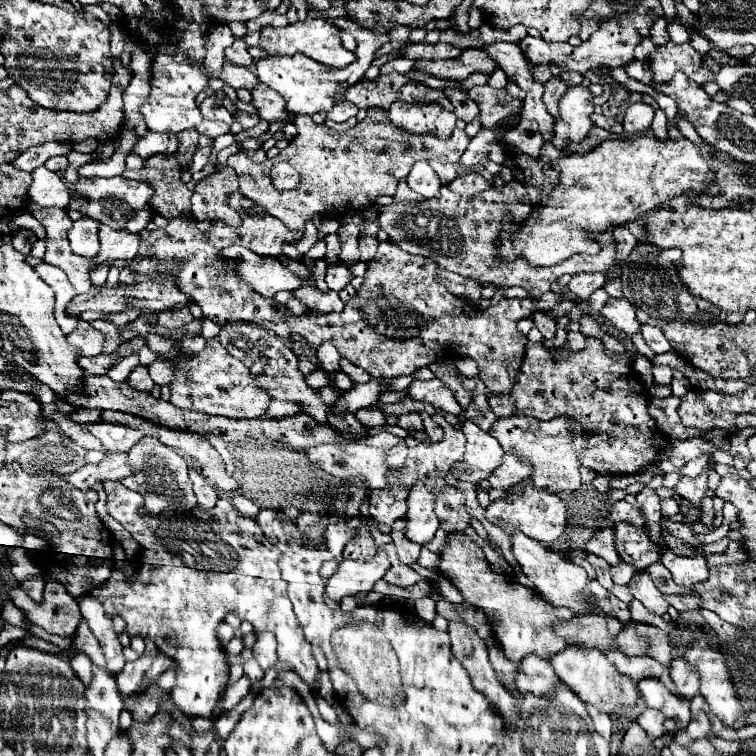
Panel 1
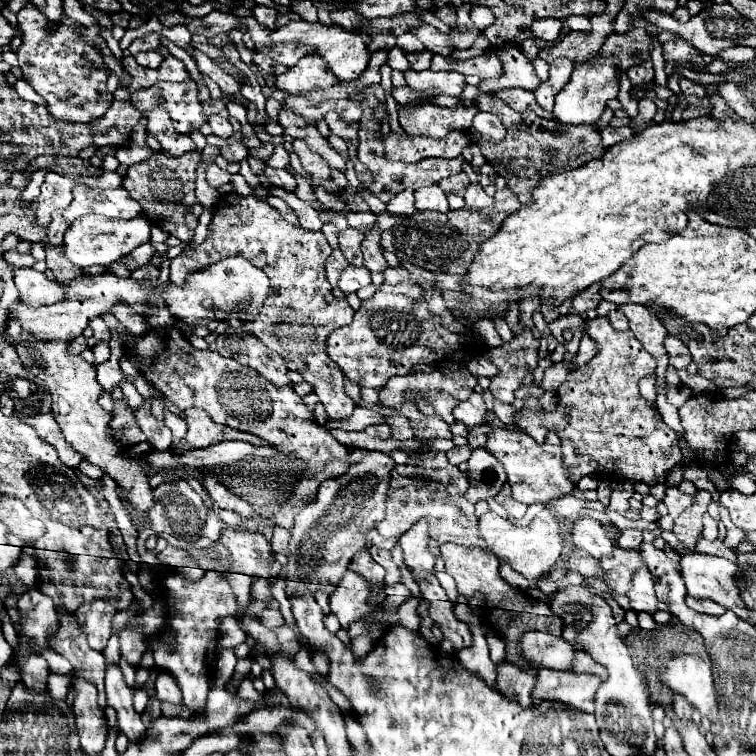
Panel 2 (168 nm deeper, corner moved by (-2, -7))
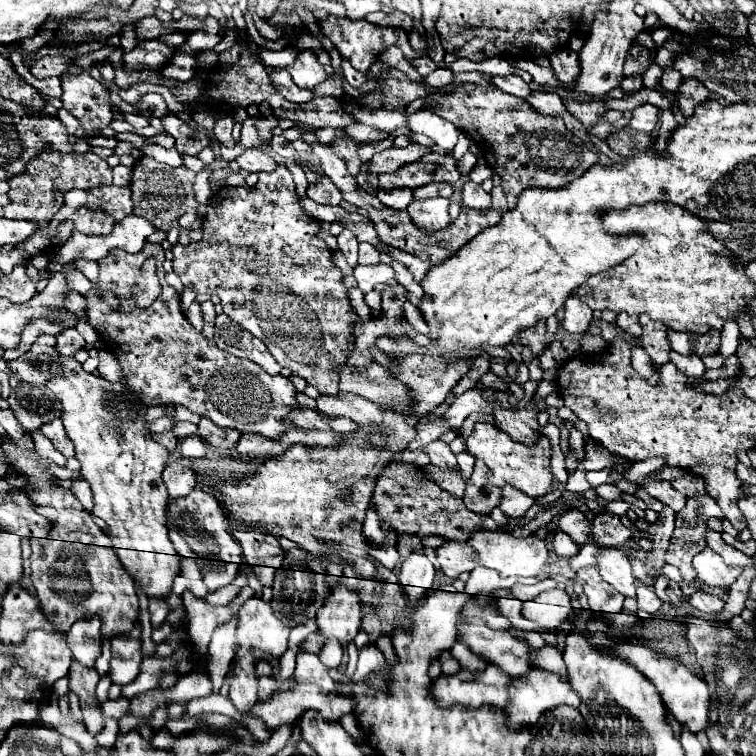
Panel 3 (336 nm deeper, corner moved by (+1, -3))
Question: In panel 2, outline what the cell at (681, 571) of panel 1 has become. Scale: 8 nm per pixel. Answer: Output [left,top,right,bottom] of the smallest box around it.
[681,553,753,619]

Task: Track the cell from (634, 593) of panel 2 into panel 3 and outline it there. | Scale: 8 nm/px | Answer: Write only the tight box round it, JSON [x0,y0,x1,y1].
[598,549,636,597]

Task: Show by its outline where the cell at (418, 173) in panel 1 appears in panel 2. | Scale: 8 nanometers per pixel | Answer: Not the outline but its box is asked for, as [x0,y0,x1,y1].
[415,187,449,213]

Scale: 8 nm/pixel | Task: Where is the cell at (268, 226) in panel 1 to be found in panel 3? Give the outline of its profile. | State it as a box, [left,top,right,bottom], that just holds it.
[172,165,358,395]

